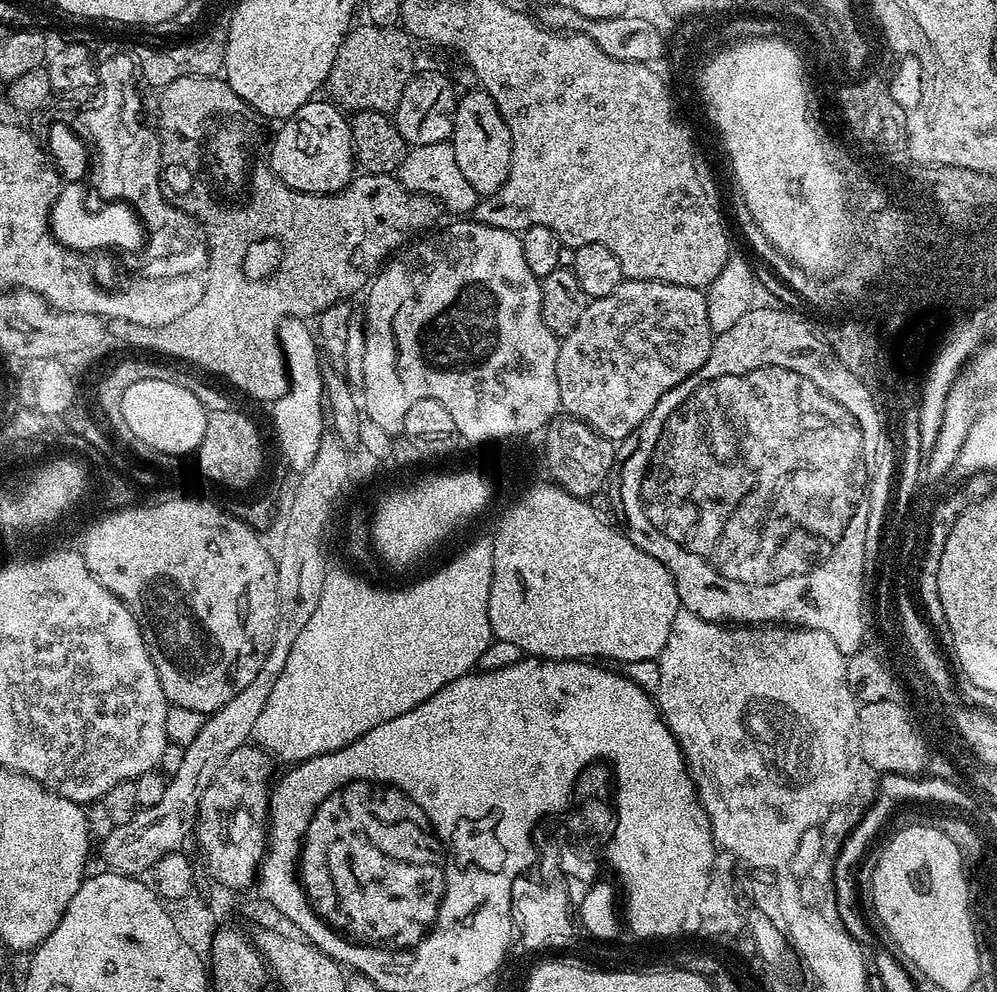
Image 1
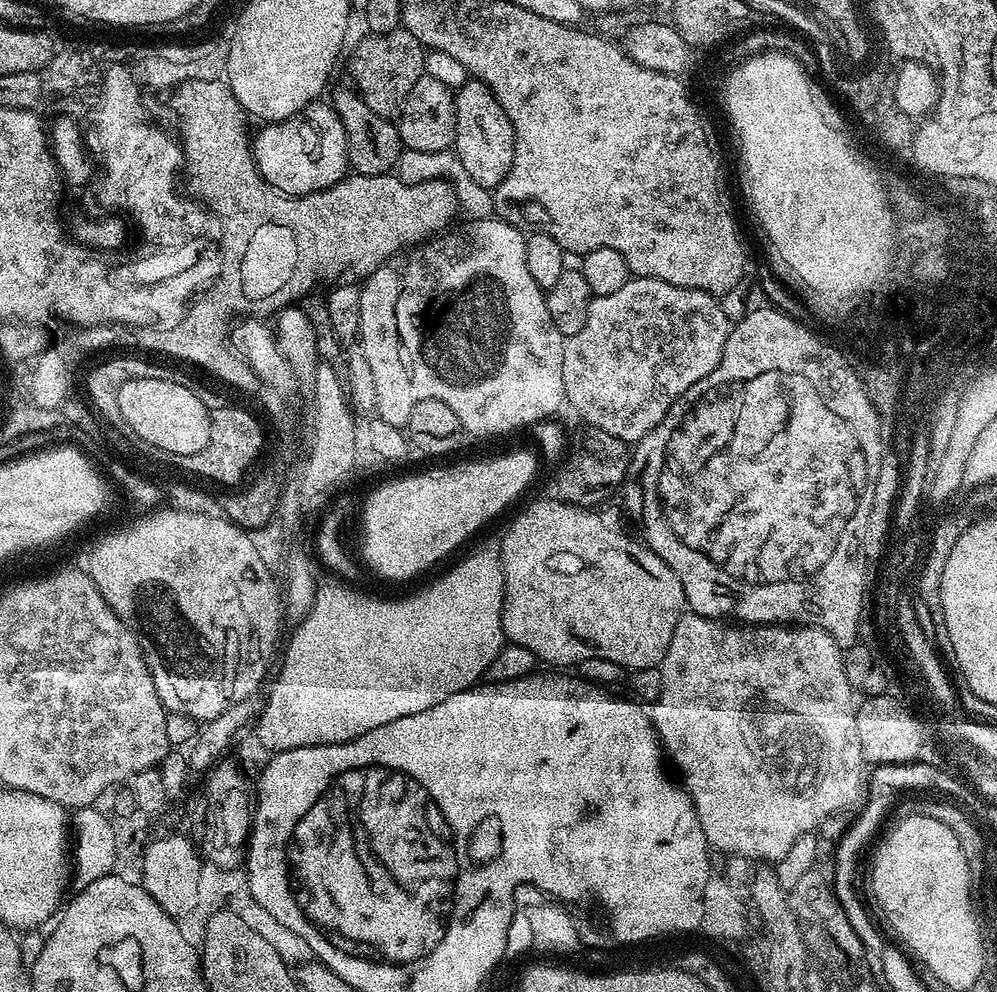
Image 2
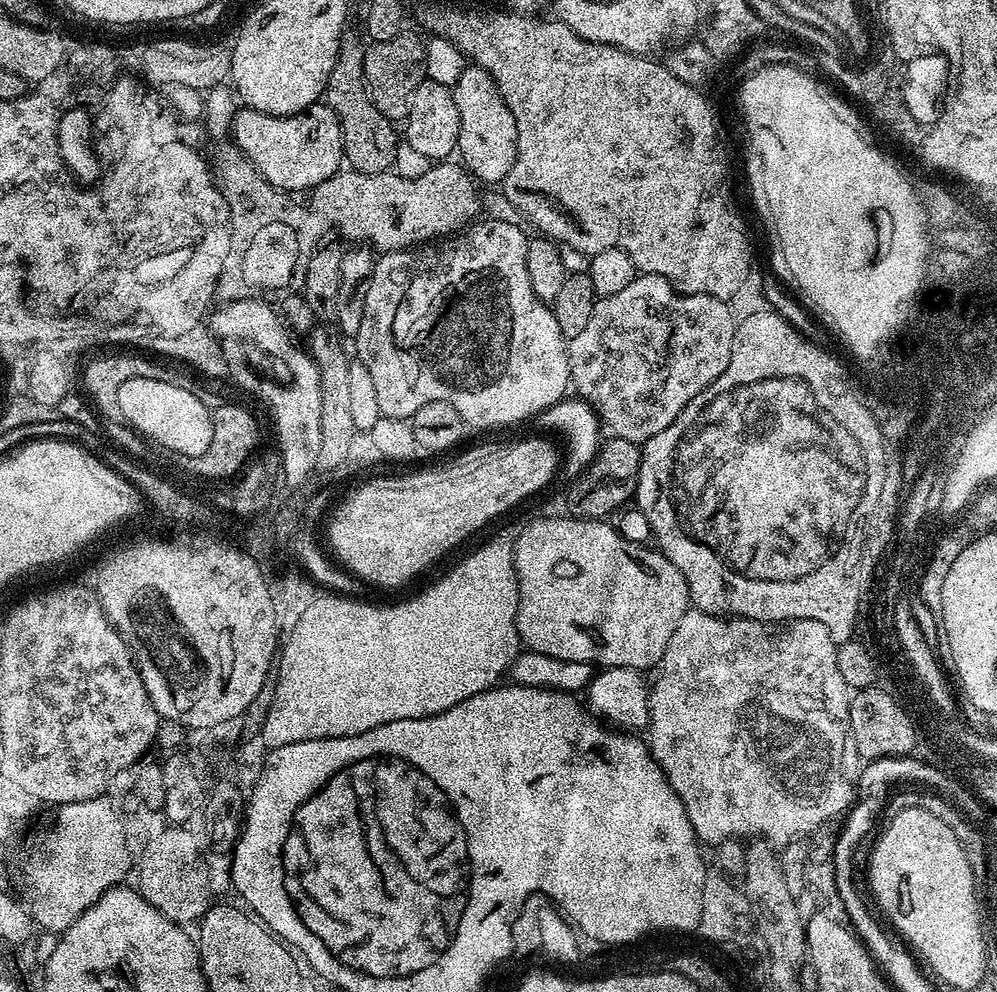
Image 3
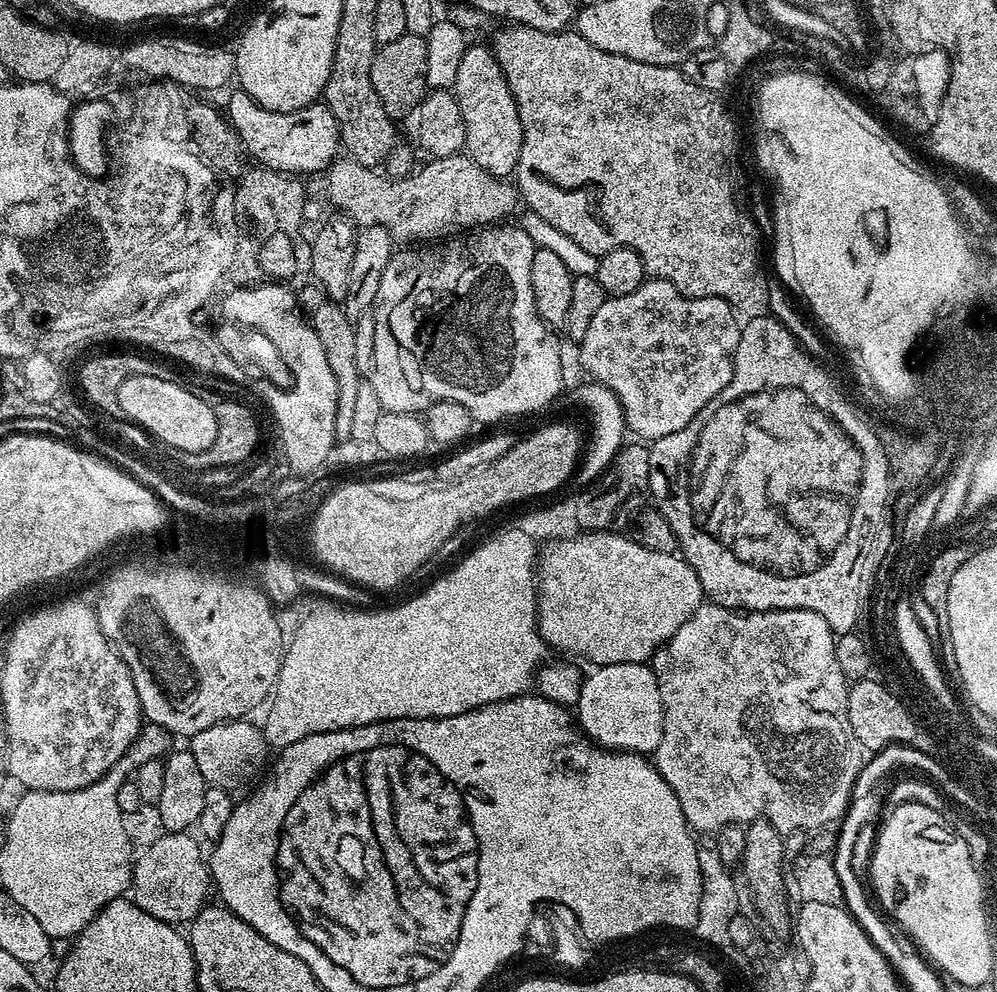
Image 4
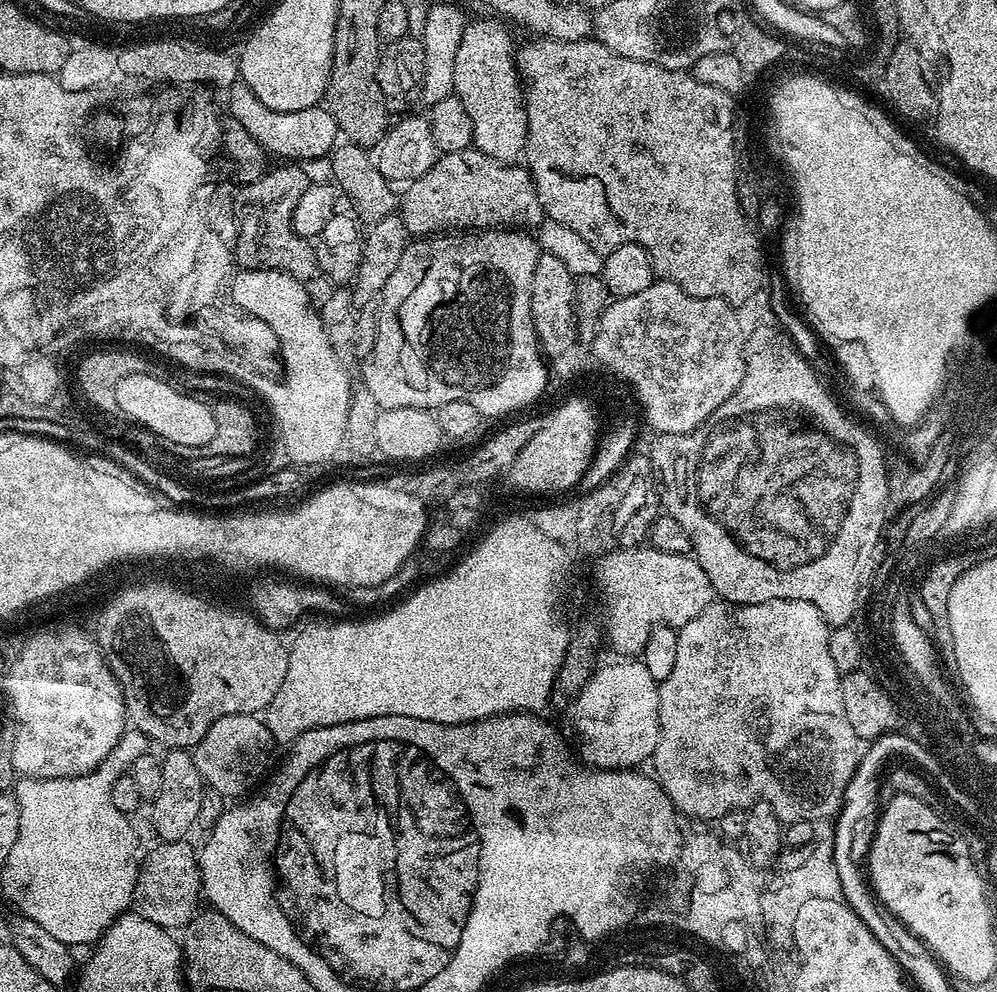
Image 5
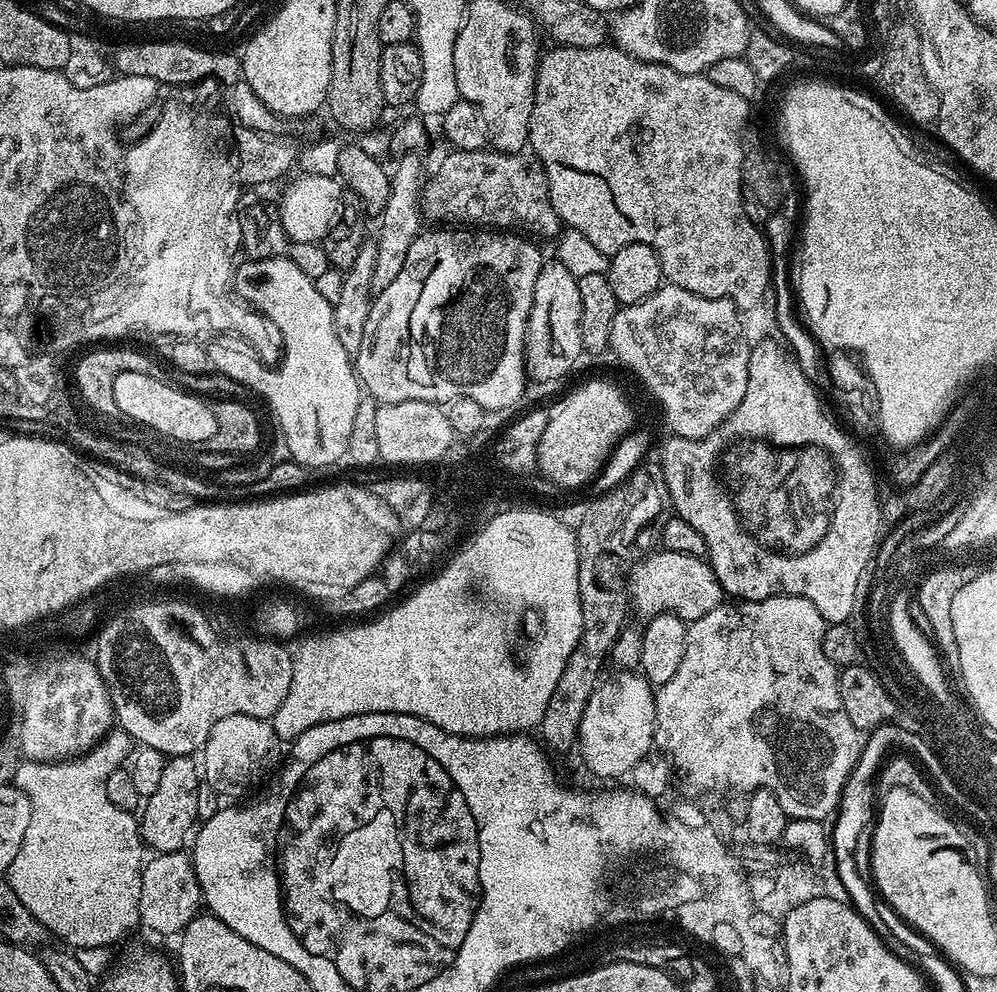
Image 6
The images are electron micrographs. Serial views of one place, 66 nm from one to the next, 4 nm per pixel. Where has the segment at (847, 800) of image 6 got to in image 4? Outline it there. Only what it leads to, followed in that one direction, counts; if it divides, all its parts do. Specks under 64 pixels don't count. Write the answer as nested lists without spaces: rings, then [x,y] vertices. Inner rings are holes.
[[[891,744],[882,749],[881,752],[869,755],[867,762],[862,766],[862,770],[854,782],[852,799],[848,801],[848,810],[841,823],[840,835],[836,842],[836,857],[834,858],[834,869],[837,870],[838,882],[841,883],[841,890],[844,895],[842,901],[843,907],[847,908],[848,913],[858,922],[858,926],[862,926],[862,930],[866,930],[870,942],[874,942],[874,946],[878,946],[880,953],[888,959],[891,965],[909,963],[910,952],[907,952],[907,950],[900,945],[899,940],[888,926],[889,921],[881,915],[877,905],[870,899],[870,892],[866,887],[865,881],[864,884],[860,881],[860,876],[856,873],[855,866],[852,865],[852,855],[856,852],[856,843],[860,840],[860,831],[862,831],[871,820],[877,819],[876,821],[879,821],[881,819],[882,813],[886,808],[886,785],[893,777],[900,774],[895,774],[895,772],[919,774],[929,781],[940,782],[943,781],[945,768],[933,764],[931,756],[923,755],[920,750],[906,744]]]

